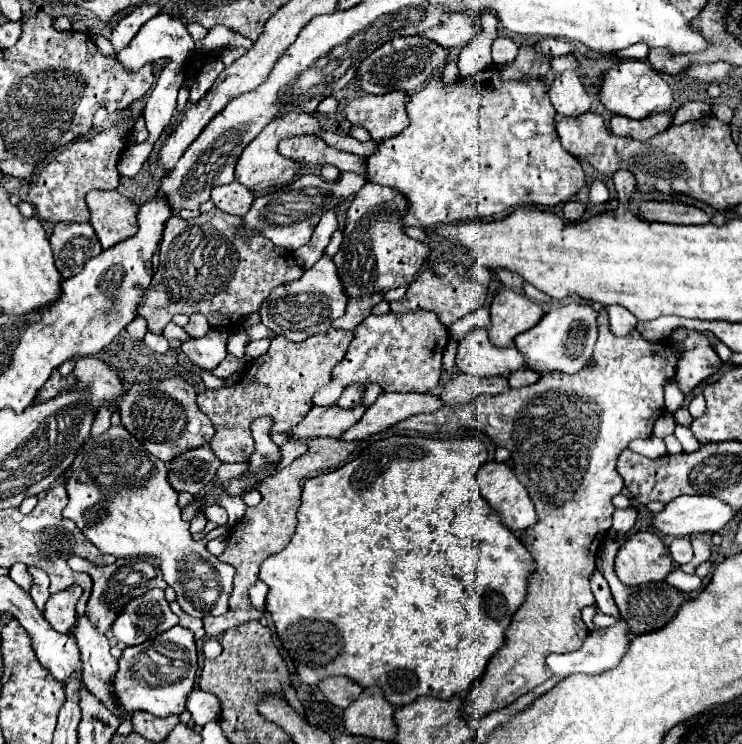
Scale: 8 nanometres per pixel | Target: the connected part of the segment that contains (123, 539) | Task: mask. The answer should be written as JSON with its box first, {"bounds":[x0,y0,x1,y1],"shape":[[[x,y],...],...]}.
{"bounds":[64,426,234,618],"shape":[[[110,426],[104,434],[96,438],[88,438],[84,446],[76,452],[76,458],[70,466],[66,478],[66,492],[68,492],[68,506],[64,508],[64,518],[72,520],[80,532],[96,544],[102,552],[112,554],[116,558],[140,558],[140,556],[154,556],[160,560],[160,570],[164,580],[170,588],[178,594],[180,608],[196,618],[204,616],[220,616],[228,610],[228,598],[232,592],[232,576],[234,568],[220,562],[206,550],[206,544],[211,539],[226,535],[229,531],[227,524],[220,525],[205,538],[192,540],[188,532],[188,522],[180,518],[180,508],[176,504],[178,492],[168,484],[168,466],[160,462],[156,456],[148,454],[140,442],[124,428],[124,426]]]}

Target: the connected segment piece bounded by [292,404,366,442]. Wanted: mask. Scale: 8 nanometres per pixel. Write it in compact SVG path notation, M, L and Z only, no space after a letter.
M312 406L306 418L292 428L292 440L308 442L318 436L342 436L350 426L360 420L366 412L364 406L356 406L352 410L336 408L336 406Z

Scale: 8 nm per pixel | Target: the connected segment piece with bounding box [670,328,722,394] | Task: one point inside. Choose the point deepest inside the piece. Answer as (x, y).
(699, 361)

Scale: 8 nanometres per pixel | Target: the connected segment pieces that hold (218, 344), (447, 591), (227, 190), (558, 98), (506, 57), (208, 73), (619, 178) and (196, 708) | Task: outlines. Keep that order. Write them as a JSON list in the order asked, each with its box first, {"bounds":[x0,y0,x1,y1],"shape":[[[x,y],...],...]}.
[{"bounds":[180,328,226,370],"shape":[[[210,328],[206,336],[190,338],[180,348],[202,370],[214,370],[226,358],[226,330]]]},{"bounds":[258,436,536,708],"shape":[[[390,436],[386,440],[378,440],[378,442],[372,442],[356,460],[344,464],[342,468],[334,470],[334,472],[328,472],[328,474],[320,474],[316,478],[308,478],[302,486],[302,504],[298,508],[298,526],[296,526],[296,532],[290,540],[290,544],[278,552],[278,554],[272,554],[268,556],[262,566],[260,566],[260,572],[258,572],[258,578],[270,588],[268,590],[268,596],[266,596],[266,610],[272,614],[272,620],[274,620],[274,626],[276,626],[276,634],[282,642],[282,646],[288,650],[294,666],[296,666],[296,674],[298,678],[304,682],[304,684],[318,684],[320,680],[324,678],[330,678],[330,676],[346,676],[350,680],[354,680],[356,684],[360,684],[362,688],[368,688],[368,686],[378,686],[382,688],[384,692],[384,698],[394,706],[394,708],[400,708],[400,706],[406,706],[410,702],[414,702],[418,696],[432,696],[432,698],[440,698],[440,700],[448,700],[456,694],[462,694],[466,692],[472,682],[476,678],[480,678],[490,662],[490,658],[496,654],[496,650],[500,650],[502,642],[504,642],[504,632],[506,628],[510,626],[510,620],[514,616],[514,612],[520,608],[520,604],[524,602],[526,594],[528,594],[528,578],[536,572],[536,562],[532,558],[532,554],[522,546],[522,542],[500,522],[500,516],[490,508],[490,504],[482,498],[482,494],[478,492],[478,484],[476,484],[476,472],[478,468],[486,462],[488,458],[488,452],[484,448],[484,444],[480,442],[480,438],[472,436],[472,438],[452,438],[452,440],[436,440],[436,438],[424,438],[424,436]]]},{"bounds":[212,182,254,216],"shape":[[[232,182],[232,184],[212,188],[212,202],[216,208],[220,208],[228,214],[244,216],[246,210],[254,202],[254,194],[250,190],[246,190],[244,186],[240,186],[238,182]]]},{"bounds":[548,72,590,116],"shape":[[[574,72],[560,74],[548,90],[550,102],[560,116],[580,116],[590,112],[590,96]]]},{"bounds":[492,38,518,64],"shape":[[[496,38],[492,42],[492,60],[496,64],[512,62],[518,56],[518,46],[512,38]]]},{"bounds":[188,60,224,104],"shape":[[[222,60],[206,62],[206,64],[200,68],[194,86],[190,88],[190,98],[188,98],[188,100],[190,100],[192,104],[196,104],[196,102],[212,88],[212,84],[216,82],[216,76],[218,76],[222,70],[224,70],[224,62],[222,62]]]},{"bounds":[614,170,636,204],"shape":[[[620,170],[614,176],[614,184],[616,184],[616,192],[618,192],[618,202],[628,204],[630,196],[634,192],[634,184],[636,184],[634,176],[630,172],[626,172],[626,170]]]},{"bounds":[186,688,220,726],"shape":[[[194,688],[192,694],[188,694],[186,710],[192,714],[192,720],[198,726],[204,726],[206,722],[216,720],[220,716],[220,702],[214,694],[206,694],[206,692]]]}]

